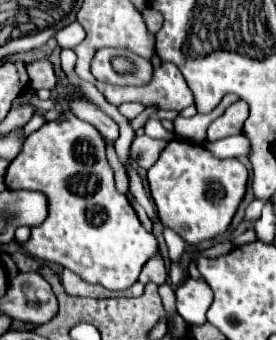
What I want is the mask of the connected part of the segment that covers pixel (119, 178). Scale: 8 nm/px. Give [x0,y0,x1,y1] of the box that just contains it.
[106,142,128,192]

